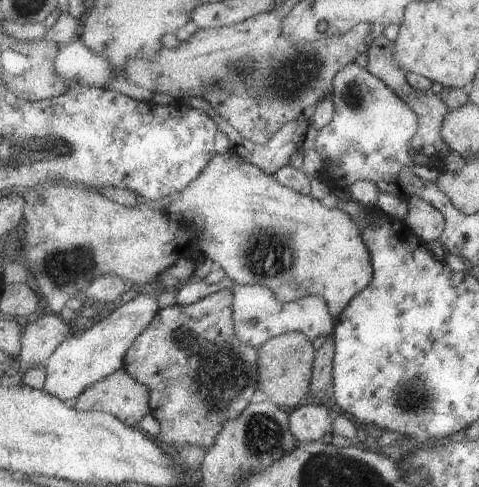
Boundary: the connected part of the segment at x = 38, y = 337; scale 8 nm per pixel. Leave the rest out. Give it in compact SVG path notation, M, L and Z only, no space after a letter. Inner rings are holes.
M43 315L23 329L21 354L22 367L47 364L49 358L73 332L83 324L67 326L59 316Z

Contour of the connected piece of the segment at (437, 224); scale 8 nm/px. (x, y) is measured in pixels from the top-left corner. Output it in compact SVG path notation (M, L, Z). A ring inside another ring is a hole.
M411 196L407 198L408 210L406 223L409 228L423 242L437 242L442 237L446 227L446 218L444 214L423 198Z

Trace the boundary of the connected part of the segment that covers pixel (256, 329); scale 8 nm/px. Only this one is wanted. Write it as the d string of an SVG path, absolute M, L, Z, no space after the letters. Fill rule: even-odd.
M231 277L225 278L223 284L215 284L209 286L205 282L191 282L183 285L179 294L177 294L177 302L179 305L195 304L211 294L221 292L222 290L231 290L233 292L233 312L235 334L243 344L249 346L260 347L269 342L272 338L278 337L288 332L303 333L311 342L319 336L334 336L334 328L336 319L330 313L326 300L322 296L309 296L295 302L281 302L275 292L264 286L243 286L233 282Z

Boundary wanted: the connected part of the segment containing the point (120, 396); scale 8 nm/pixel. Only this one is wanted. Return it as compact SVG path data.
M125 368L117 370L115 374L91 384L87 390L75 401L74 407L80 411L103 411L119 417L126 425L137 427L144 416L151 414L150 388L135 380Z

